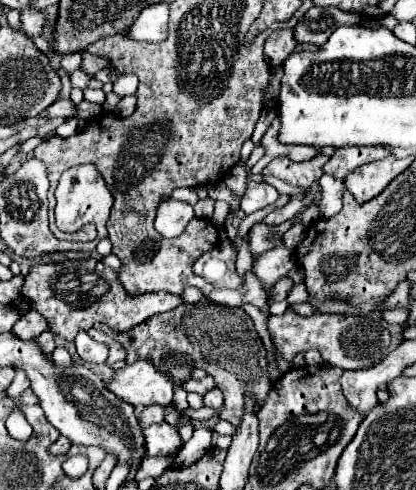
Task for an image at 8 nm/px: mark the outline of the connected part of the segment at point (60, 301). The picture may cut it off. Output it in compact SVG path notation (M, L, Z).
M79 259L65 263L39 263L33 265L29 275L25 277L23 297L35 303L35 309L49 319L51 331L73 341L77 331L89 331L95 323L107 323L113 331L129 331L143 323L145 319L171 311L183 303L183 297L167 295L165 291L141 295L139 299L127 295L123 287L119 287L117 273L105 267L97 259Z

